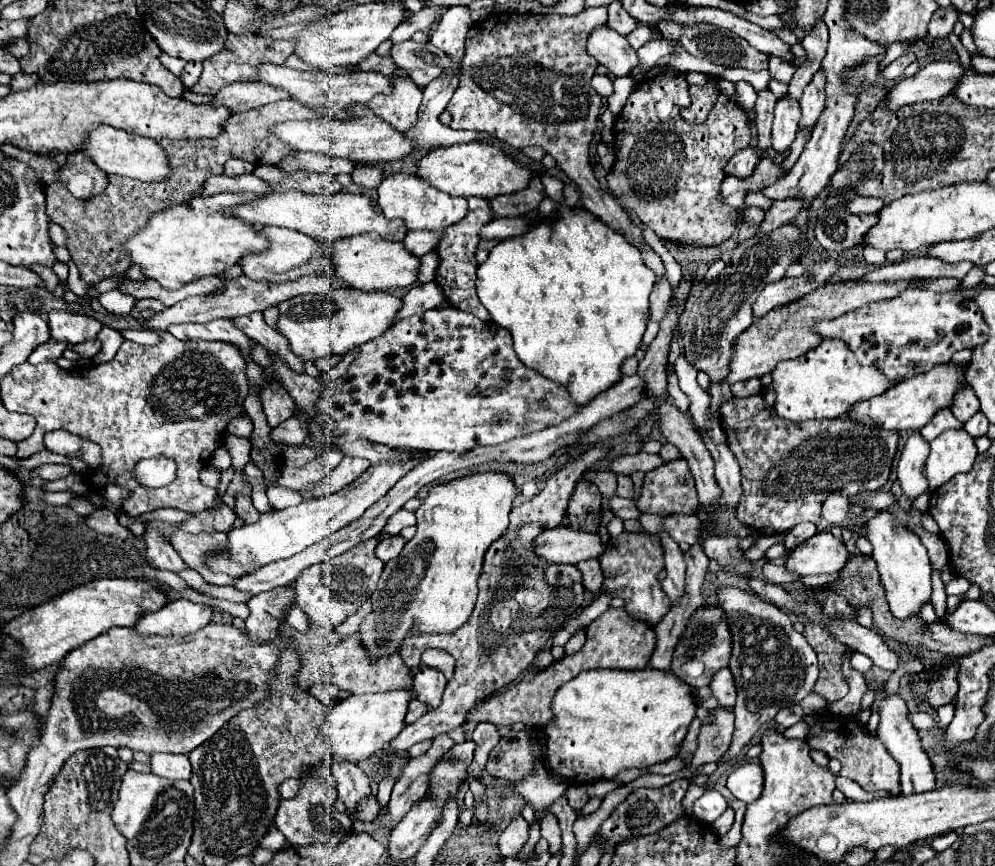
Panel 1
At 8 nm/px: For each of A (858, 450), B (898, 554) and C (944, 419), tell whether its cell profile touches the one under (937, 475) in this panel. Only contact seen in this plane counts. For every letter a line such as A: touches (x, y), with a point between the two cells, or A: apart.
A: apart
B: apart
C: touches (945, 430)

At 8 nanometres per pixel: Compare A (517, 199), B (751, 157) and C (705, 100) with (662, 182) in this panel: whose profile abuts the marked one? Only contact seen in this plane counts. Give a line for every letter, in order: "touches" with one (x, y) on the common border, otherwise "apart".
A: apart
B: touches (731, 157)
C: touches (688, 105)

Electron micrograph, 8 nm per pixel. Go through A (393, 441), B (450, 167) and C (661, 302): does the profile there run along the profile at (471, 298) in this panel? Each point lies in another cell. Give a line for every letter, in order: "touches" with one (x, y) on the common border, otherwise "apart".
A: touches (470, 313)
B: touches (478, 196)
C: apart

